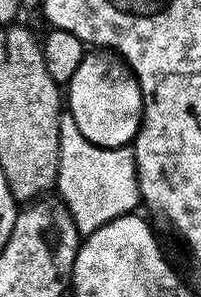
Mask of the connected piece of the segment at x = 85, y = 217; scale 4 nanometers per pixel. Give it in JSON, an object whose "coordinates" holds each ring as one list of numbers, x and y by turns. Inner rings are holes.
{"coordinates":[[67,114,60,118,60,169,56,188,82,238,114,218,135,213,139,209,136,207,142,204,135,151,128,146,103,148,90,142,82,130,78,130,74,118]]}

